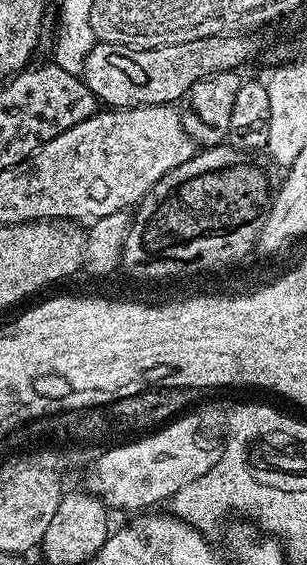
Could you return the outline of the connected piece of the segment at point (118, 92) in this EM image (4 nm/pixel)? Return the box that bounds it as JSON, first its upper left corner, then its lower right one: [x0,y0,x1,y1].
[80,34,258,109]

